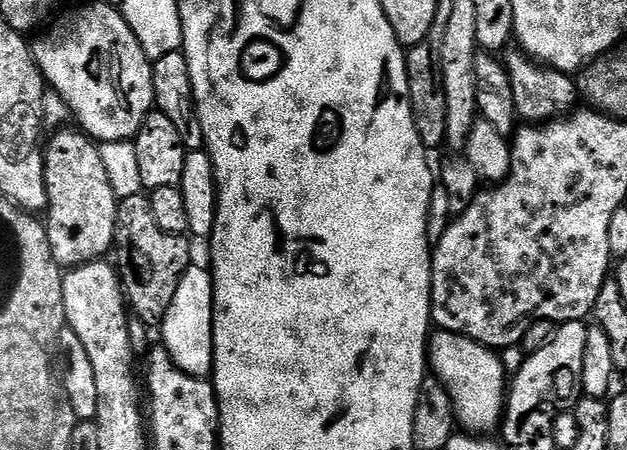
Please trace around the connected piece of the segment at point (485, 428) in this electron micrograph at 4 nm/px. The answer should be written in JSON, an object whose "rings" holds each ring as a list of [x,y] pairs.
{"rings":[[[436,331],[429,340],[429,368],[434,379],[440,380],[449,394],[451,404],[455,408],[455,419],[460,429],[471,434],[491,434],[495,428],[500,427],[505,415],[505,397],[509,392],[509,373],[503,366],[500,353],[486,348],[456,332]]]}

